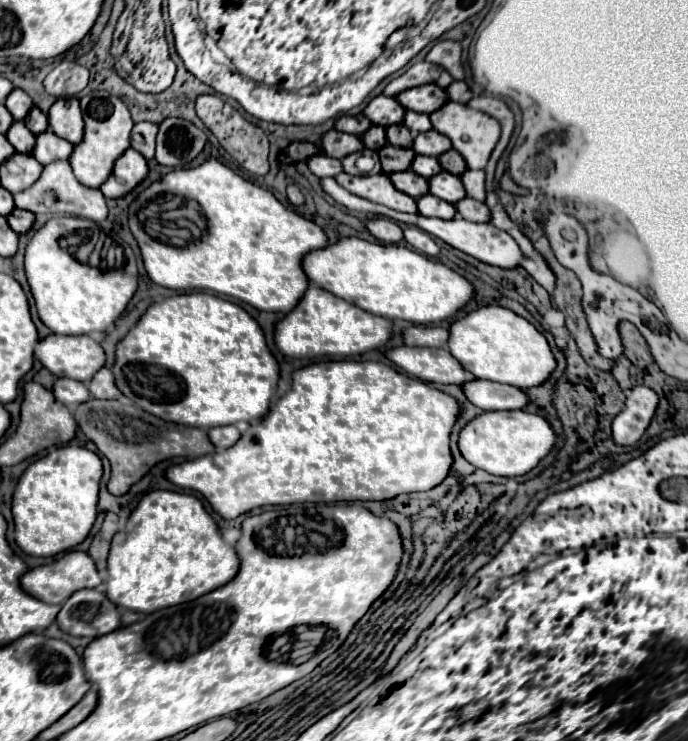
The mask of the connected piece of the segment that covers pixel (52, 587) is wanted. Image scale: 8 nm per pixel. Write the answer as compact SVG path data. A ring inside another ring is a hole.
M68 552L66 556L62 556L60 560L46 564L46 566L38 566L34 570L28 570L22 578L20 578L20 586L34 598L46 602L46 604L62 604L66 598L70 598L70 594L74 594L76 590L84 590L84 588L96 588L98 584L102 584L102 578L96 572L96 566L92 562L92 558L86 552Z

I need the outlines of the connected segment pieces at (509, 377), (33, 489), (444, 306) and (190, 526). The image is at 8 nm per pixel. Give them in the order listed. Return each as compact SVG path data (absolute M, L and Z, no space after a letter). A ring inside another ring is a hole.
M484 306L450 326L448 350L476 378L528 390L544 384L556 368L556 358L544 338L526 318L502 306Z
M62 446L36 460L20 476L12 500L16 544L28 556L52 558L84 542L98 516L98 490L102 480L100 458L84 446Z
M344 238L334 246L326 246L324 250L306 254L304 272L310 278L310 282L318 284L320 288L326 288L338 298L352 302L354 306L370 314L390 318L390 320L408 320L414 324L434 324L434 322L452 318L458 310L462 310L474 298L474 286L464 276L448 268L446 264L434 258L426 258L420 252L408 250L406 246L368 242L362 238Z
M168 490L148 492L132 512L126 528L114 536L114 542L110 546L106 580L106 596L110 598L110 602L134 612L150 614L160 608L196 600L198 596L204 596L210 590L216 590L218 586L230 582L238 572L240 560L234 546L222 540L216 522L212 520L212 516L208 516L210 514L194 494Z

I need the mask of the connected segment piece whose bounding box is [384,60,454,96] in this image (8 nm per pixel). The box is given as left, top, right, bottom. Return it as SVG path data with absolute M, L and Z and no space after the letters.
M424 60L424 62L416 62L402 76L394 78L384 88L384 94L398 96L400 92L404 92L408 88L416 88L416 86L424 86L424 84L438 84L440 88L448 88L452 82L454 82L454 78L442 66Z

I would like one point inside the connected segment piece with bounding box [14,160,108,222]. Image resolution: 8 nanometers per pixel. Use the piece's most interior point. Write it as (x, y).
(57, 191)

